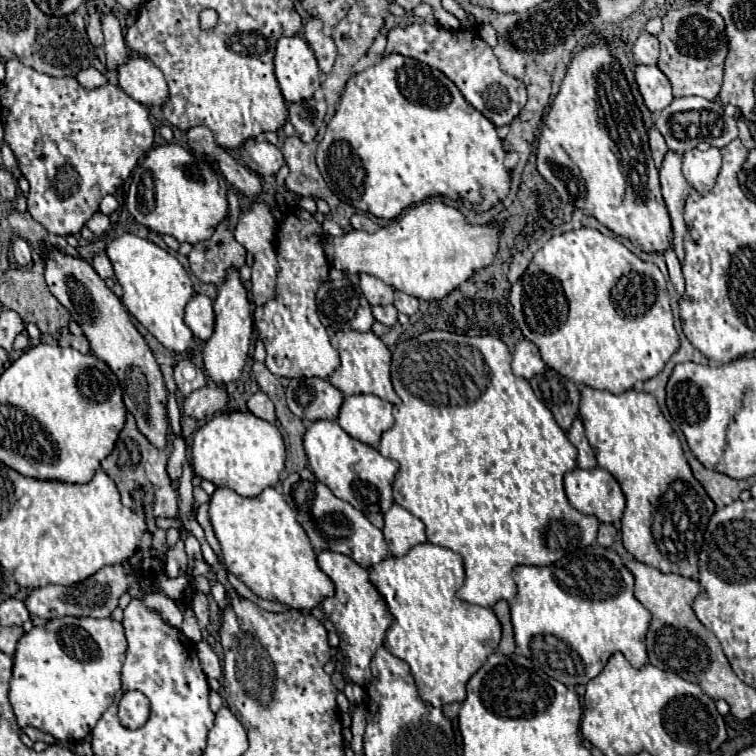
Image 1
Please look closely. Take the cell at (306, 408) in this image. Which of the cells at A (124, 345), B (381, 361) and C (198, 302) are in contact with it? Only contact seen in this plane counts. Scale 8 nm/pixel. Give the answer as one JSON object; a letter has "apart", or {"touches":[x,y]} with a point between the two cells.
{"A":"apart","B":{"touches":[336,387]},"C":"apart"}

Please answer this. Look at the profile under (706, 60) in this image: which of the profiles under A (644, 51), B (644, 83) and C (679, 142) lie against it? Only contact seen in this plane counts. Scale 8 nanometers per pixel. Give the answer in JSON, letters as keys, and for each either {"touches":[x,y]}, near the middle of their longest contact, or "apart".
{"A":{"touches":[659,50]},"B":{"touches":[666,78]},"C":{"touches":[696,95]}}

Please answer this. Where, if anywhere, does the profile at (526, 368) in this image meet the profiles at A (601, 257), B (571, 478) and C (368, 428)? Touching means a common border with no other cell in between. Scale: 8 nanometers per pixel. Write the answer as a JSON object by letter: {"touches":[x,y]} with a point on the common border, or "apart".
{"A":{"touches":[539,352]},"B":"apart","C":"apart"}

